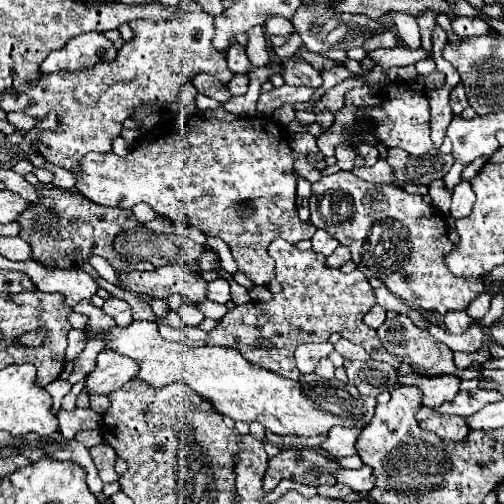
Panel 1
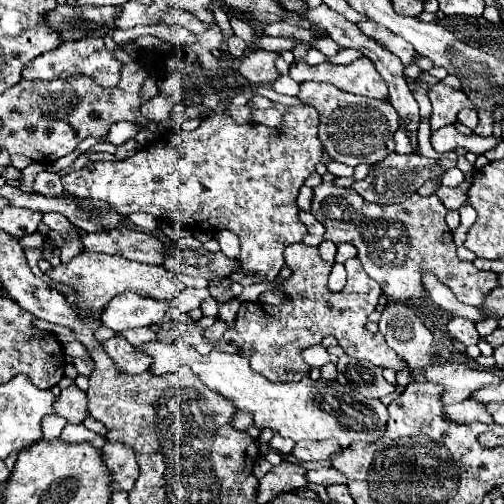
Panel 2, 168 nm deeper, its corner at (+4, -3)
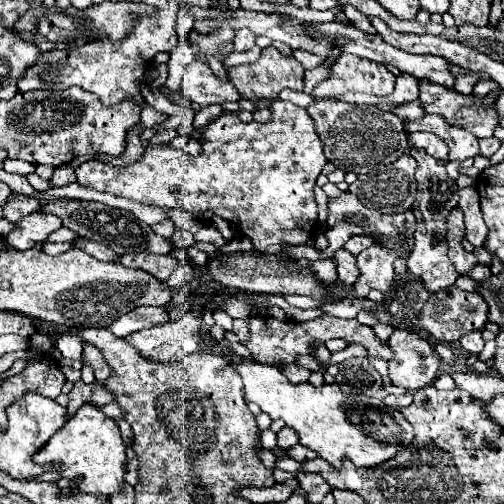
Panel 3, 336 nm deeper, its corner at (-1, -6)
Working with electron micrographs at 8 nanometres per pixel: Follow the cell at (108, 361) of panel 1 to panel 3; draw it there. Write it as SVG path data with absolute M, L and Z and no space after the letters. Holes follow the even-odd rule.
M187 312L179 322L167 322L139 330L125 340L133 344L141 356L159 362L175 362L201 348L203 320L201 312Z

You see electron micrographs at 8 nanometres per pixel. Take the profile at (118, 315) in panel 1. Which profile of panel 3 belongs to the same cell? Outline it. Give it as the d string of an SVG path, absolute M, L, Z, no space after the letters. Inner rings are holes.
M143 306L143 308L135 308L129 314L121 316L119 320L115 320L115 324L109 326L109 330L119 336L125 338L137 330L143 328L151 328L151 326L159 326L169 322L169 310L167 308L153 308L153 306Z

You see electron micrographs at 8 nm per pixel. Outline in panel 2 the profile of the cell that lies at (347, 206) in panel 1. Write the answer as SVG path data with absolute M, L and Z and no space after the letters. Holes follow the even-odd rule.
M326 181L314 187L312 215L324 225L324 239L340 245L350 243L358 249L362 269L370 279L382 285L382 293L396 303L416 301L428 295L422 275L432 271L446 287L452 289L458 301L474 307L482 307L486 295L500 287L498 275L492 271L480 271L474 263L460 261L456 257L456 245L452 231L448 229L444 215L446 207L436 195L420 197L412 195L398 205L378 205L366 201L352 187L338 187L334 181Z

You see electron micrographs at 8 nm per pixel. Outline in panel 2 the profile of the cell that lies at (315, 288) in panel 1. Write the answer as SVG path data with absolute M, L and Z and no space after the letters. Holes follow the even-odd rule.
M304 243L288 245L284 249L284 265L290 269L290 275L282 279L276 289L288 293L290 301L280 305L242 301L234 319L234 327L224 333L222 341L218 341L214 349L252 359L254 371L262 373L270 381L282 383L300 381L308 375L308 367L300 359L300 351L318 345L326 335L334 335L340 347L358 361L394 371L406 367L404 361L392 349L388 349L382 335L374 335L364 327L368 315L378 305L382 289L376 281L370 281L356 257L344 263L348 271L348 283L338 293L332 293L328 289L330 263L318 255L318 247L308 247Z

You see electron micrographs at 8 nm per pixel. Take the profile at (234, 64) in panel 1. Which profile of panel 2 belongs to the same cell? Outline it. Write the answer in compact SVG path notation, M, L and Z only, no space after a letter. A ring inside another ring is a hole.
M230 37L228 39L228 53L232 55L232 57L242 57L244 55L244 49L246 49L246 43L240 39L240 37Z

